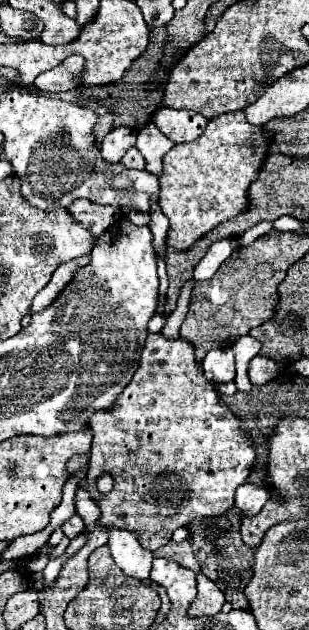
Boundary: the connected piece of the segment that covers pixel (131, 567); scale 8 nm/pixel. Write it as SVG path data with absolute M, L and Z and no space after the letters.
M111 528L107 544L111 548L111 556L113 556L115 564L127 576L133 576L133 578L139 578L139 580L149 578L153 552L141 548L141 544L139 544L139 540L133 532Z

